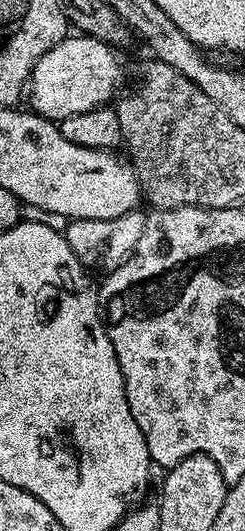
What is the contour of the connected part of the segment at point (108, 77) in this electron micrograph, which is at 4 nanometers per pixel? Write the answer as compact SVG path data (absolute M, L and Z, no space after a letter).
M67 36L48 48L48 52L36 60L30 74L28 98L30 94L33 113L57 124L68 116L87 114L107 105L109 98L115 97L114 89L122 78L122 58L118 54L121 53L107 42L85 36Z

